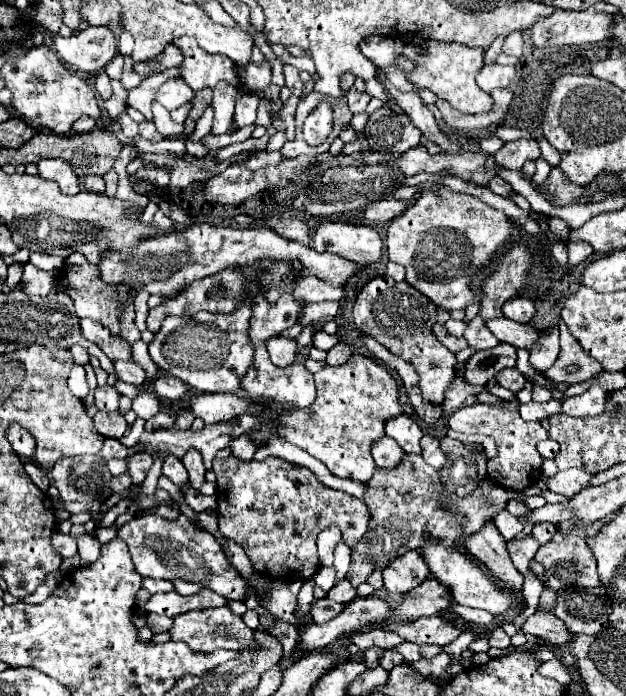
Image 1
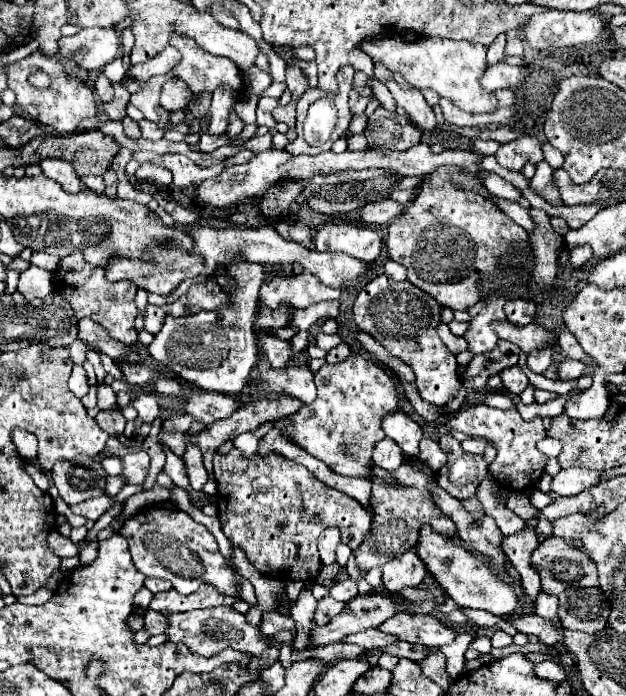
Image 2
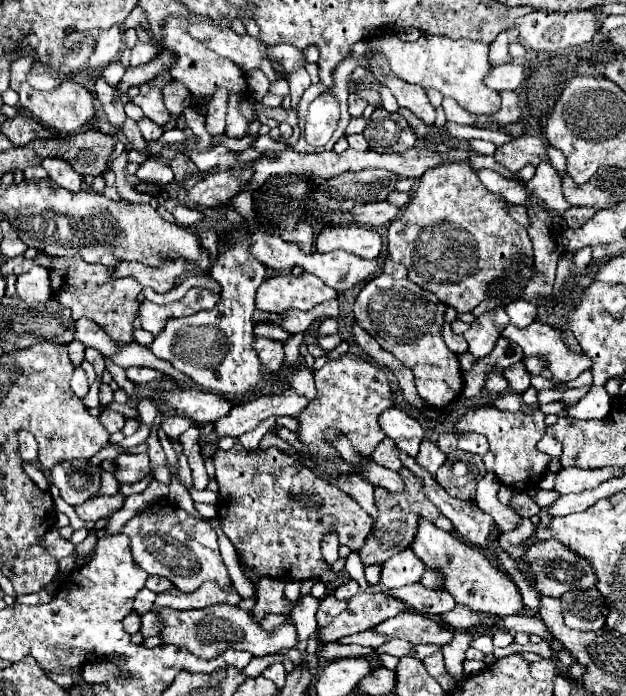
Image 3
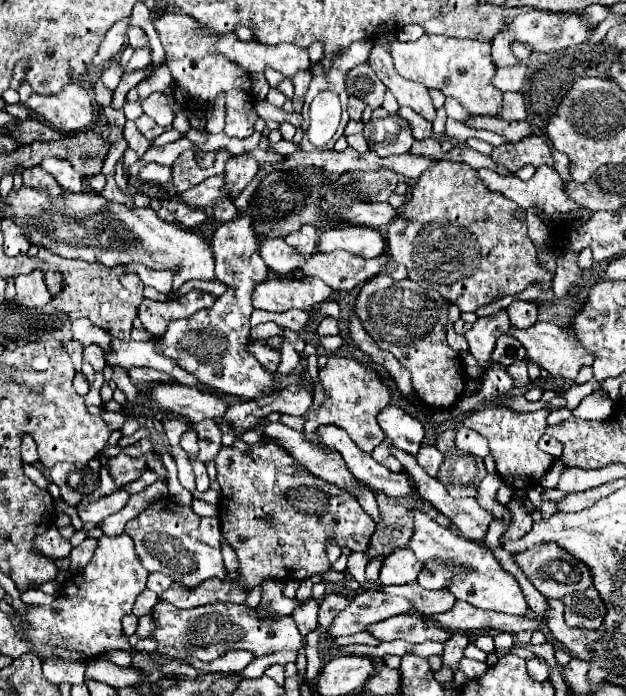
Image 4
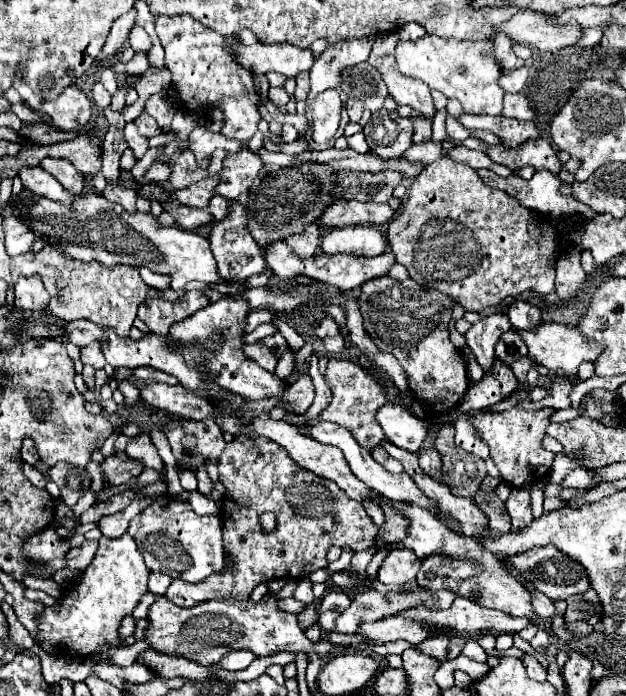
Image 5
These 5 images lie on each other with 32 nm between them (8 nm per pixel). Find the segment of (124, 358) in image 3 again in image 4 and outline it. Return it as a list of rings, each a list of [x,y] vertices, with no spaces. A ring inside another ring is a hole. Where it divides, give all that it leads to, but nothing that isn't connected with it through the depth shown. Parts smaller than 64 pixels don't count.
[[[152,336],[148,342],[122,342],[112,338],[112,352],[106,352],[106,362],[110,366],[122,366],[124,370],[130,370],[134,366],[148,366],[160,372],[170,374],[178,384],[184,386],[198,386],[196,380],[192,380],[192,376],[188,376],[188,372],[184,372],[182,368],[176,368],[176,364],[172,364],[172,358],[160,356],[154,350],[154,342],[156,338]]]

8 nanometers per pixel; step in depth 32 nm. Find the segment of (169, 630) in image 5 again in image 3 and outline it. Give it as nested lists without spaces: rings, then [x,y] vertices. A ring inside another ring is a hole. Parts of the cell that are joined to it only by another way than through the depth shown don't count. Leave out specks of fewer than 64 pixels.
[[[216,604],[216,608],[204,608],[204,610],[188,610],[188,612],[160,612],[164,630],[162,638],[164,644],[184,644],[192,654],[200,658],[216,658],[226,648],[234,650],[246,650],[252,656],[266,656],[272,652],[280,652],[282,648],[296,648],[296,628],[292,624],[284,624],[276,628],[274,632],[266,632],[260,624],[252,622],[250,612],[244,612],[236,606],[228,604]]]

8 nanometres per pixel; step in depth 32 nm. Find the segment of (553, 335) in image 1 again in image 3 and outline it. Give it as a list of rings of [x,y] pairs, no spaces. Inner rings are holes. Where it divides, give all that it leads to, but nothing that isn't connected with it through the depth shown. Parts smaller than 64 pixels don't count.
[[[538,356],[524,358],[524,364],[526,364],[528,372],[532,372],[532,374],[540,374],[546,368],[546,360],[544,358],[538,358]]]

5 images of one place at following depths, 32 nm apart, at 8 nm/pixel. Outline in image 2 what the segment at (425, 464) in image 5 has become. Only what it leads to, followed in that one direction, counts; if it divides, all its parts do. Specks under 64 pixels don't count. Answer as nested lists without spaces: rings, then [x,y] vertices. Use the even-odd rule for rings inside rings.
[[[422,438],[420,440],[420,456],[424,464],[428,464],[434,472],[438,472],[446,464],[446,454],[440,450],[438,442],[432,438]]]

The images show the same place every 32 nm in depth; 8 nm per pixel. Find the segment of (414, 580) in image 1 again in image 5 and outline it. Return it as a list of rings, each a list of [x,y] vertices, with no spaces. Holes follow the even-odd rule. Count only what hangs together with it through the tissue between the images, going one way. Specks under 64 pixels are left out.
[[[392,548],[378,570],[378,580],[382,584],[410,584],[416,580],[420,564],[410,550]]]

